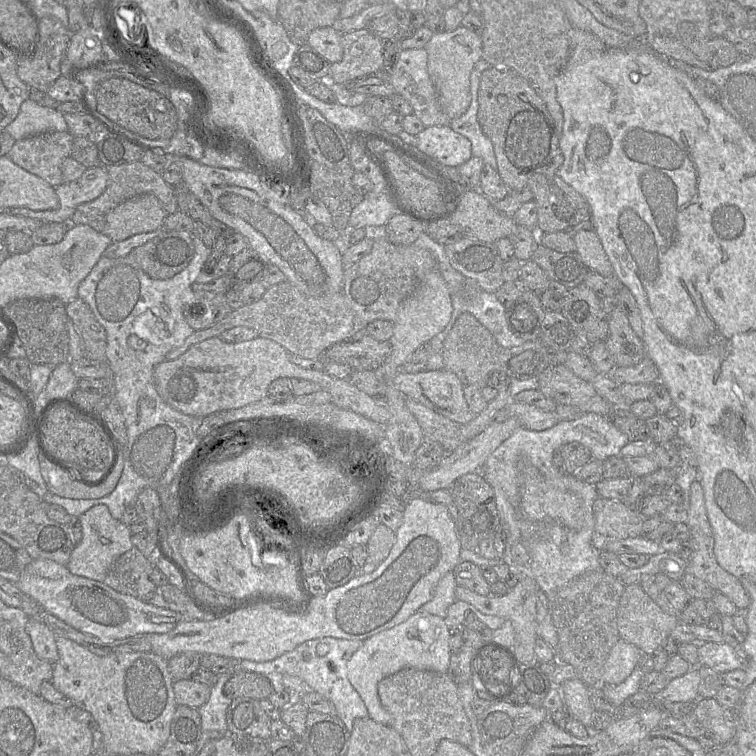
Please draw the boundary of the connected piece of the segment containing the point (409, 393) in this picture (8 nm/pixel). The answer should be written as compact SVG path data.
M447 369L410 374L402 370L394 378L394 386L406 398L411 398L436 413L450 419L458 425L465 425L472 421L475 415L471 412L464 397L464 385L456 374Z

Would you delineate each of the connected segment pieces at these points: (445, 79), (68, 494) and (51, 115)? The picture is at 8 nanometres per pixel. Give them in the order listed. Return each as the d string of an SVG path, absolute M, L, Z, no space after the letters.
M461 25L452 31L434 33L424 49L428 57L428 73L441 107L449 119L455 119L465 113L471 103L470 75L476 62L482 58L481 37Z
M119 452L117 462L106 482L100 486L89 487L73 480L40 453L38 460L47 491L68 499L99 499L109 495L116 488L124 466L123 452Z
M30 98L21 104L17 117L5 128L15 140L47 132L68 131L63 113L41 106Z

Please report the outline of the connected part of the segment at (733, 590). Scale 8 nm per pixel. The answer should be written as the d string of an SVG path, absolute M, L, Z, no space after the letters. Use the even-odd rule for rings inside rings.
M698 479L695 480L690 487L687 525L690 529L690 541L693 544L693 556L688 561L687 572L706 582L715 589L716 592L720 592L727 596L737 608L748 608L750 605L750 596L742 583L735 576L724 570L718 564L714 555L713 532L707 516L704 491Z

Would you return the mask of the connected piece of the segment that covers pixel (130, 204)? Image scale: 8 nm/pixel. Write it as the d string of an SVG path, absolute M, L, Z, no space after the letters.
M142 194L119 204L106 215L101 233L112 242L123 241L140 233L159 229L169 215L152 194Z

